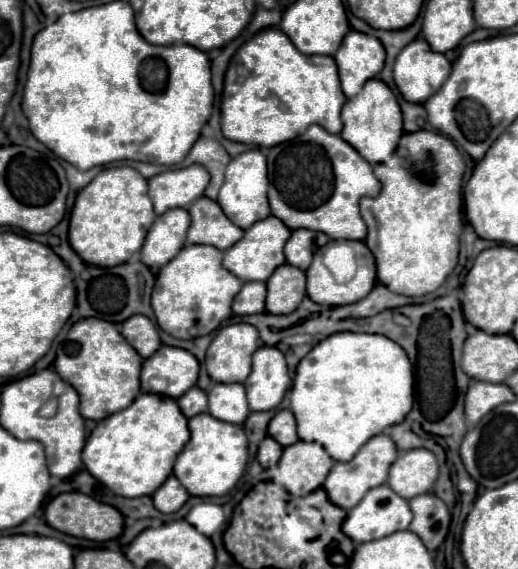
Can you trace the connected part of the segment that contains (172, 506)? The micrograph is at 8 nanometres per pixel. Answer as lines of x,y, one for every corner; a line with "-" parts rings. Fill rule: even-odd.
171,475
159,489
157,489
157,497
153,493
153,503
157,503
155,507
161,511
161,513
173,513
177,511
185,501
189,499
189,493
187,489
181,485
181,481

